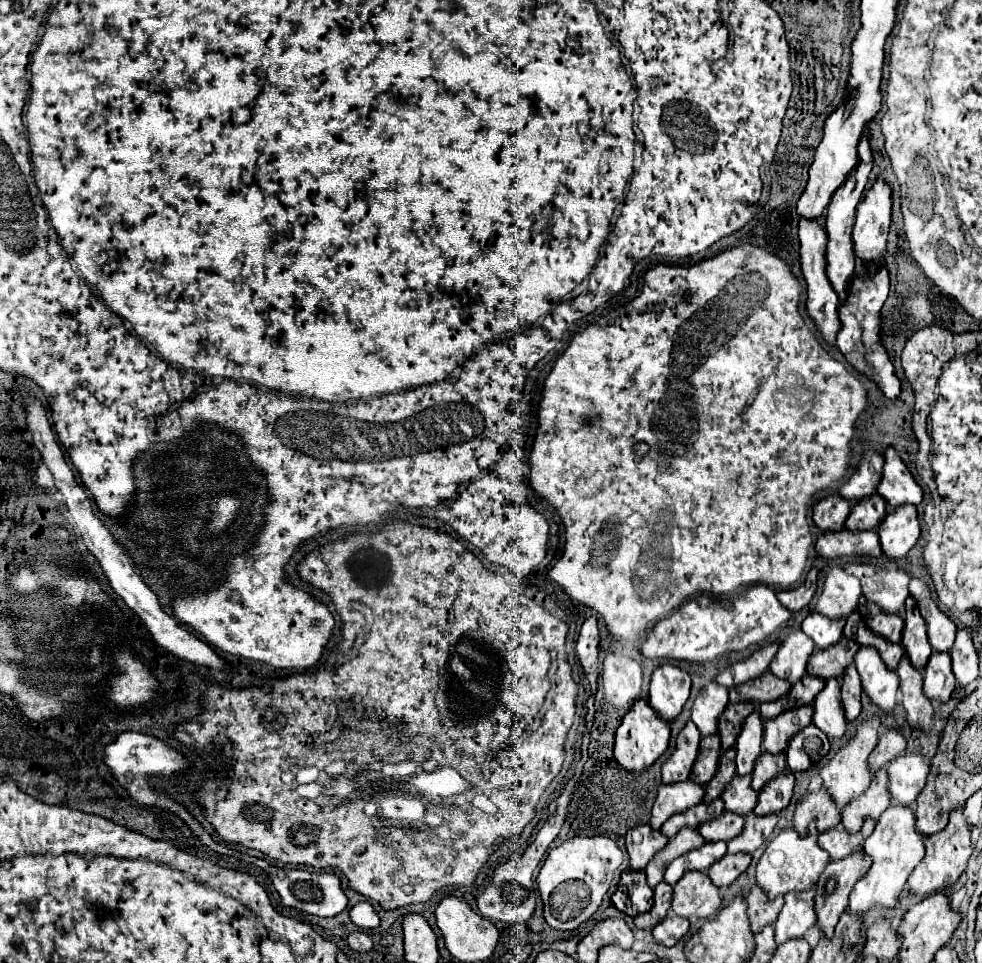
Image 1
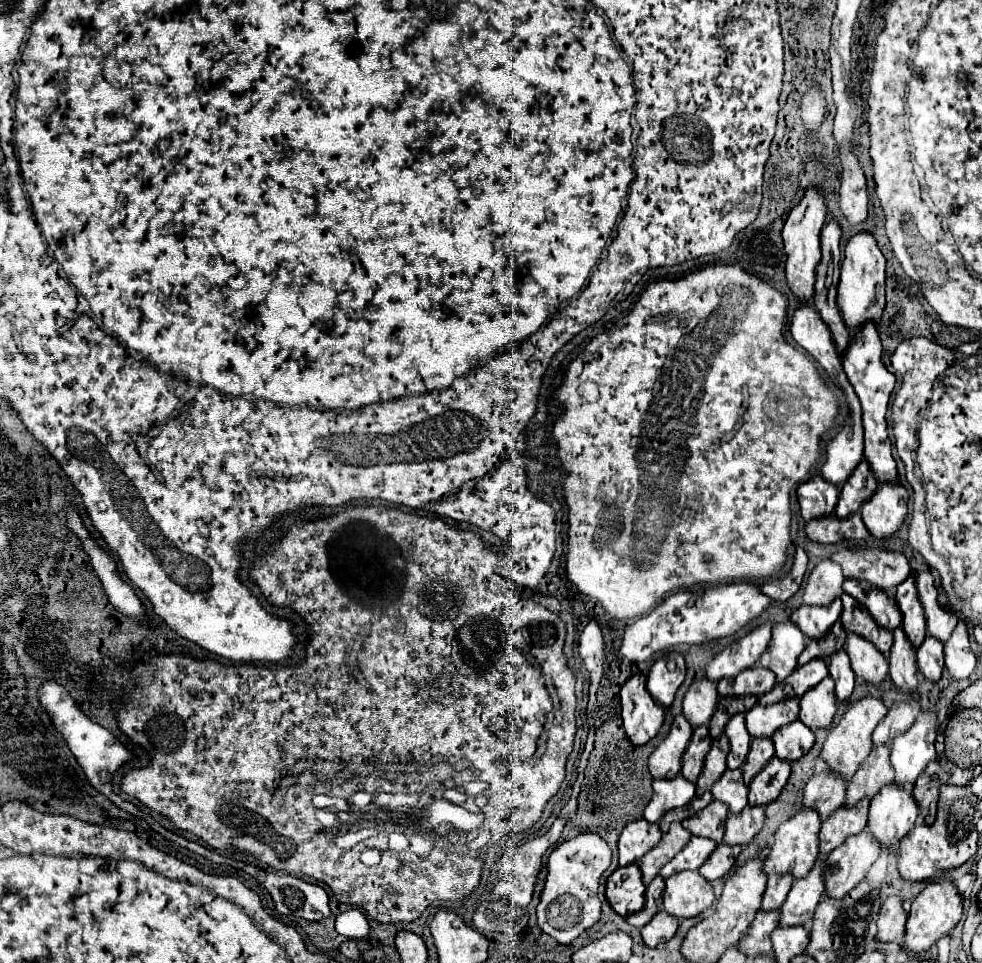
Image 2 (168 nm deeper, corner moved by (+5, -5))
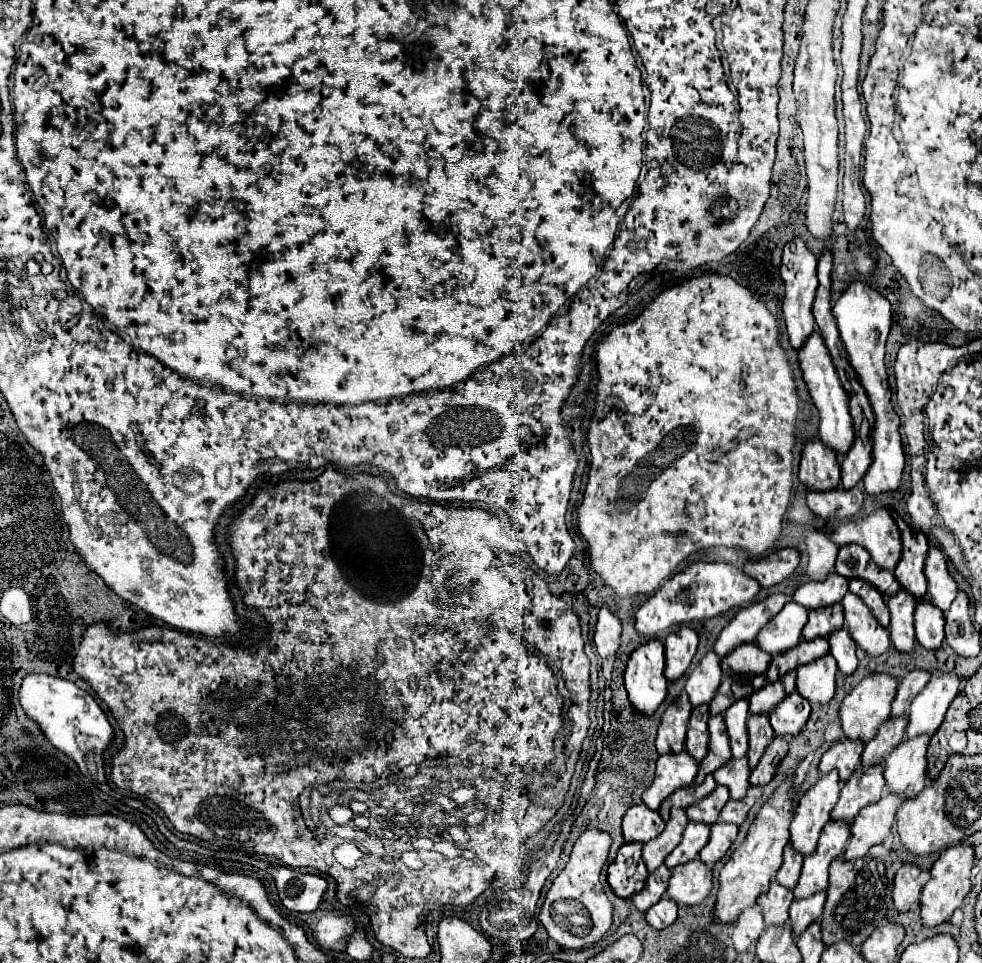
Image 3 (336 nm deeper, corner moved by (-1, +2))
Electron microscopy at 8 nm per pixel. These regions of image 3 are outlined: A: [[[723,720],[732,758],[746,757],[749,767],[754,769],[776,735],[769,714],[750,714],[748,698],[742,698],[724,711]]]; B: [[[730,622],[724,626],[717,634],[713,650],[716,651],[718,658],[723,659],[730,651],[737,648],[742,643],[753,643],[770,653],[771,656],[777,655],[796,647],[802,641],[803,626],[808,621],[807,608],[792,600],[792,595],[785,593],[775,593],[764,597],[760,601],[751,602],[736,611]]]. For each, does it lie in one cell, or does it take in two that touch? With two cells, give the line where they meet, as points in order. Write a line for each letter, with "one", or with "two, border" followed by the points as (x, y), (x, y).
A: two, border (750, 714), (746, 718), (746, 756)
B: two, border (791, 600), (756, 633), (755, 641)

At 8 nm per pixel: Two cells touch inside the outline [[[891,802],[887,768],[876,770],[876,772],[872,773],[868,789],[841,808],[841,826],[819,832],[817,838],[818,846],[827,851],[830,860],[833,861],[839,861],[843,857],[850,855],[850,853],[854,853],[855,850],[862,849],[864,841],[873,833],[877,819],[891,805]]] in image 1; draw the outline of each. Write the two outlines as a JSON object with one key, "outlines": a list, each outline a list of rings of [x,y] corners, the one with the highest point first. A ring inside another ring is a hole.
{"outlines":[[[[887,768],[876,770],[872,773],[868,789],[841,808],[840,827],[849,833],[856,833],[860,831],[867,817],[873,820],[880,818],[881,813],[891,805],[891,802]]],[[[867,817],[860,831],[856,833],[849,833],[841,827],[819,832],[818,846],[829,853],[830,860],[839,861],[850,853],[854,853],[855,850],[862,849],[864,841],[873,833],[876,823],[877,820]]]]}

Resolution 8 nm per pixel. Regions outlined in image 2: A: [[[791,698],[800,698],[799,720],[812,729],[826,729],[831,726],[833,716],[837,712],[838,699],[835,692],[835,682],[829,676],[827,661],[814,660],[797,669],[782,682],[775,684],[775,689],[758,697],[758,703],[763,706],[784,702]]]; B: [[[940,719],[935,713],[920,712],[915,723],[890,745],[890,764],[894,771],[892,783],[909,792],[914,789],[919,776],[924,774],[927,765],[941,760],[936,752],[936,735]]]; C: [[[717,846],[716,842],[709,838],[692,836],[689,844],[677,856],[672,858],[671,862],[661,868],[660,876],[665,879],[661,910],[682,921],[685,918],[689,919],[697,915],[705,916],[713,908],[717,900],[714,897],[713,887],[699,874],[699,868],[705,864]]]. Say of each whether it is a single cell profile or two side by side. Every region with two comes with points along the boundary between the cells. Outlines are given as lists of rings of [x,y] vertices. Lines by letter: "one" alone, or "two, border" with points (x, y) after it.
A: two, border (828, 676), (825, 676), (799, 697)
B: one
C: two, border (698, 871), (683, 869), (665, 879)

